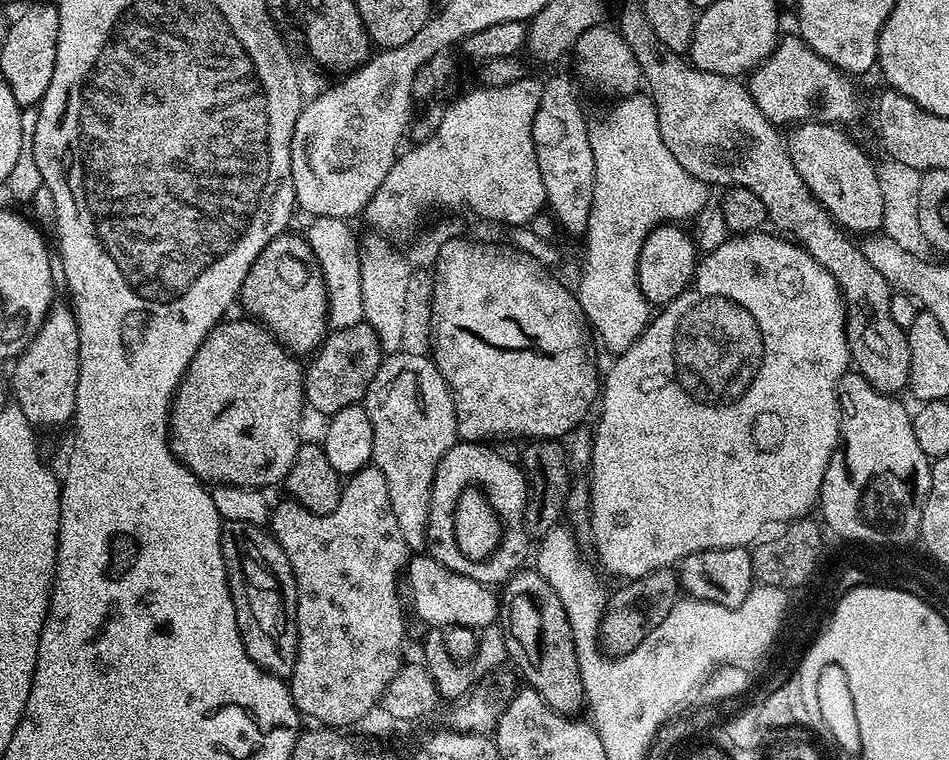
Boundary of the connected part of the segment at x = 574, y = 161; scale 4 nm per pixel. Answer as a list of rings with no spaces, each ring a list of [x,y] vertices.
[[[554,76],[543,81],[542,98],[532,123],[532,141],[539,173],[547,192],[547,205],[555,221],[572,236],[583,237],[588,229],[593,206],[596,163],[589,142],[590,126],[573,82],[566,76]]]

